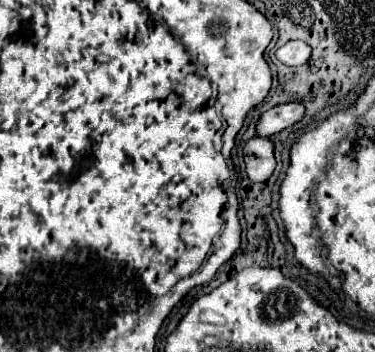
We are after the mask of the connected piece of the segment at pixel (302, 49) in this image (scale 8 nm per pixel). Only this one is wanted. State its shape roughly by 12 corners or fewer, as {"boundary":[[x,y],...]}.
{"boundary":[[288,41],[276,49],[278,61],[298,67],[310,59],[304,41]]}

